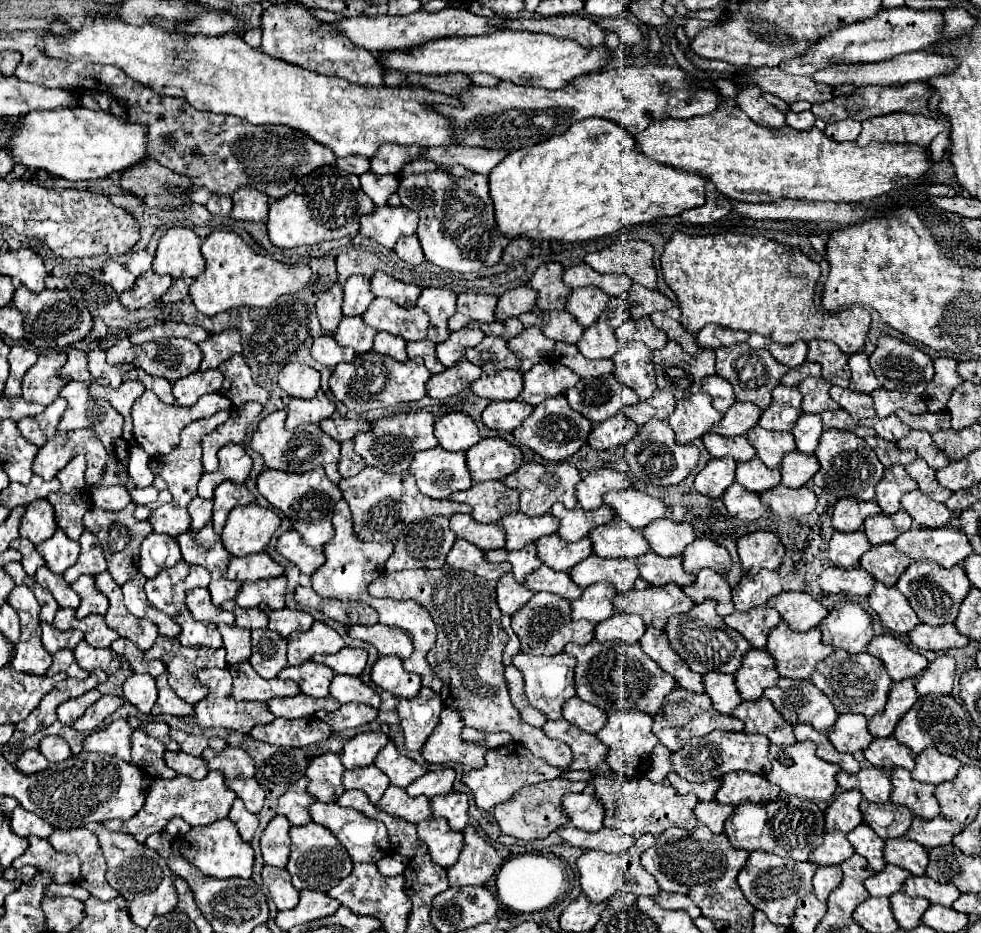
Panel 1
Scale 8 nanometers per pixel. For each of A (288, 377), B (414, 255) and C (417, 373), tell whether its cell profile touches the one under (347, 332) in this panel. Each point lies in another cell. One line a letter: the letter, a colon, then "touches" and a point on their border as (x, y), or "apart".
A: apart
B: apart
C: touches (364, 352)

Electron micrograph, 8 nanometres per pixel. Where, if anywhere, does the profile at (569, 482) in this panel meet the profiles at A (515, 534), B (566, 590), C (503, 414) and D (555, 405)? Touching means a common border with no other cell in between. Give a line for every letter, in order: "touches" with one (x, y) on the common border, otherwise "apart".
A: touches (535, 515)
B: apart
C: apart
D: touches (557, 461)

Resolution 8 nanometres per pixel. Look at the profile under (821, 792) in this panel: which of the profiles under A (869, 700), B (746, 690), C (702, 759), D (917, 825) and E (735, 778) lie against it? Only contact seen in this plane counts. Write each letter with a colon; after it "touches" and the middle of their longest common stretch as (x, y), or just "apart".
A: apart
B: apart
C: touches (769, 760)
D: apart
E: touches (775, 784)

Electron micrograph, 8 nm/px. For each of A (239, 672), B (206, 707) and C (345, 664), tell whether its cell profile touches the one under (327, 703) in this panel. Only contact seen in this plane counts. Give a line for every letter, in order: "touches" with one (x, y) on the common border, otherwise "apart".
A: touches (283, 697)
B: touches (270, 710)
C: apart

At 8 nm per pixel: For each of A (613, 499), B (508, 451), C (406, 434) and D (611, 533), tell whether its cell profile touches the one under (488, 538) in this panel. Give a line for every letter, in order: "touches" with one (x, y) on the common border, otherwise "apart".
A: apart
B: apart
C: apart
D: apart

